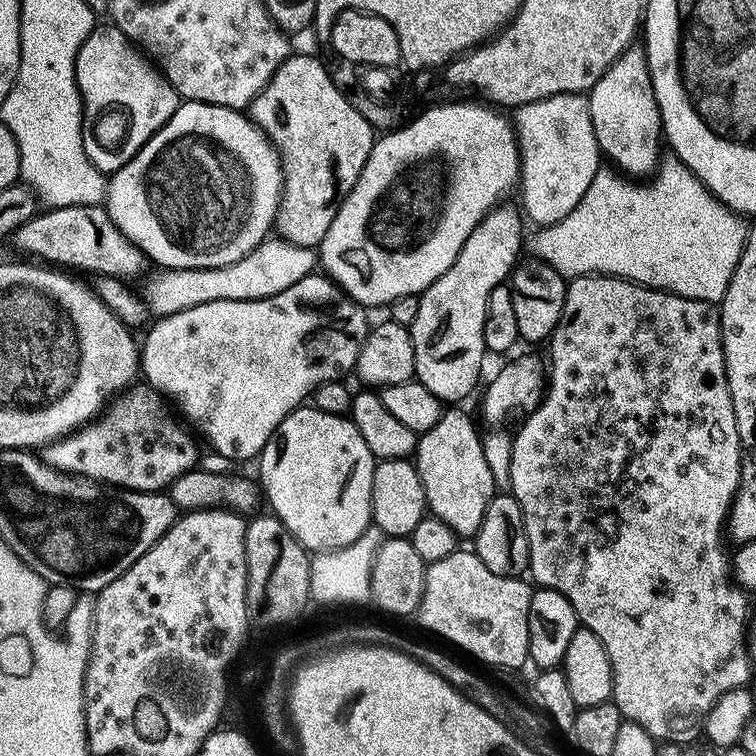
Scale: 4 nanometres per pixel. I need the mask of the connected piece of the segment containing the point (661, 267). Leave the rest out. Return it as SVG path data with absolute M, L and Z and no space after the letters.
M668 154L661 159L654 175L647 182L633 182L631 179L621 175L612 166L600 167L594 174L594 182L590 182L590 186L586 189L586 194L582 194L582 202L578 202L578 206L574 206L574 210L570 210L570 214L566 214L566 218L562 218L562 222L540 226L535 229L536 233L532 236L531 255L535 259L554 266L557 274L565 278L595 275L621 276L623 280L633 280L636 284L644 284L648 288L661 288L663 292L673 292L686 298L698 298L699 300L716 304L723 300L726 290L732 281L734 270L742 258L744 244L748 241L749 225L747 223L744 224L744 220L745 217L741 213L734 212L727 204L723 204L678 157Z

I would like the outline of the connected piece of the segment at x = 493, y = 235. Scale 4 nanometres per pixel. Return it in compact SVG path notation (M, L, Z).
M504 202L491 208L482 218L482 222L474 226L470 238L466 238L450 270L446 270L446 274L439 276L426 291L419 293L418 314L410 329L414 342L415 379L442 402L464 402L460 400L466 399L475 390L476 383L480 380L480 367L484 364L484 356L486 357L484 323L490 290L494 290L511 277L513 268L522 256L520 235L524 232L526 220L519 207L511 208L510 205L511 203Z

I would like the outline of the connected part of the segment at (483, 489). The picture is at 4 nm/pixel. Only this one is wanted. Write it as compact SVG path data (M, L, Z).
M449 407L430 426L430 430L419 433L414 453L414 463L418 474L422 478L422 490L424 491L424 502L427 511L437 516L450 530L454 530L457 537L475 537L478 526L482 526L482 518L486 514L486 506L494 495L494 485L490 478L490 466L486 466L486 454L484 453L484 442L482 432L476 429L476 424L463 412L463 407Z

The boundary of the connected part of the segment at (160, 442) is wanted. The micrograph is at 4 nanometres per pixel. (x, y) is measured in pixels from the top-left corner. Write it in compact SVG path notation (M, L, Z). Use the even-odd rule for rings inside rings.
M144 382L133 383L95 420L61 440L43 445L42 459L60 472L85 476L104 486L127 488L137 494L159 493L198 464L193 433L174 412L172 417L171 411L169 401L155 388L149 388Z

